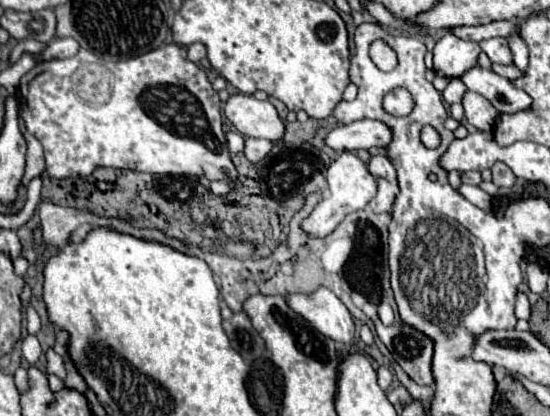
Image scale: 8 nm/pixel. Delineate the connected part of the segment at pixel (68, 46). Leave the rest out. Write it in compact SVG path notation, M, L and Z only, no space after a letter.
M58 38L58 40L50 40L42 58L46 60L54 60L54 58L70 58L76 56L76 52L80 50L80 46L76 44L74 38Z

